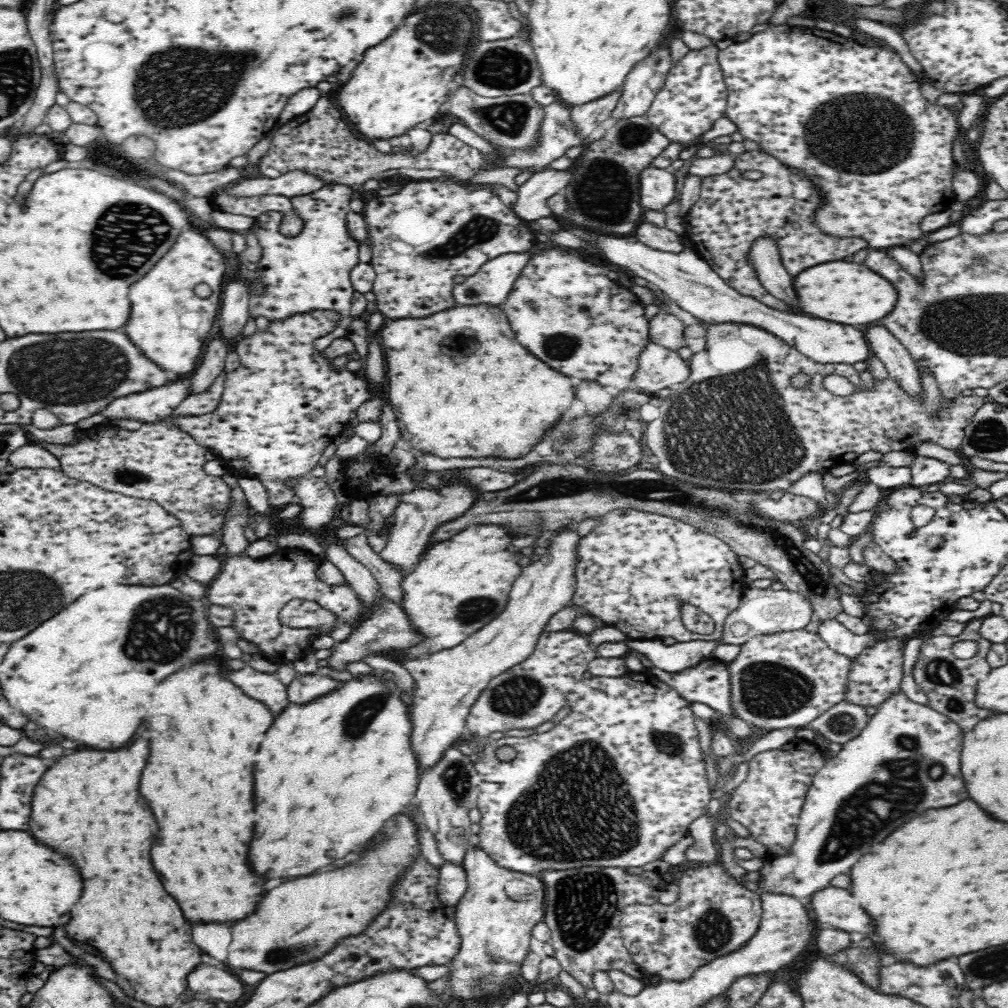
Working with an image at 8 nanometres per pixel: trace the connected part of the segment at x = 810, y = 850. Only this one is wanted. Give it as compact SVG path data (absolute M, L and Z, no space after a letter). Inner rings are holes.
M898 687L894 692L890 693L878 706L877 712L869 717L868 724L860 731L860 734L844 743L842 750L837 756L828 759L828 762L815 774L814 780L808 789L806 800L802 808L800 821L797 827L797 840L792 846L792 851L786 856L780 856L776 860L769 860L764 863L760 870L763 875L763 880L758 883L760 891L772 891L784 893L798 898L806 898L813 895L815 892L830 886L831 881L840 874L846 874L854 868L856 862L860 862L872 846L882 844L896 828L900 828L902 824L906 824L908 820L912 820L914 816L918 816L920 812L924 812L926 808L940 808L940 806L950 806L952 802L960 802L964 798L968 798L968 788L962 786L964 778L960 772L960 754L963 748L963 738L965 732L960 728L960 725L953 720L950 720L942 713L935 711L930 706L920 705L912 701L904 690Z

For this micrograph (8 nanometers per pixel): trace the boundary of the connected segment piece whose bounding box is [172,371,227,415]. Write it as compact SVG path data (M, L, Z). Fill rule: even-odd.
M226 371L217 374L212 384L208 388L202 389L200 394L191 394L186 400L180 402L172 415L203 415L213 411L213 408L219 403L223 394L223 388L226 382Z

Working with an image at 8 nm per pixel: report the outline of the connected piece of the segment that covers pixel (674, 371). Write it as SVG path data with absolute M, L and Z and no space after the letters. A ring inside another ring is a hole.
M651 344L642 352L640 369L632 378L635 388L655 395L661 388L682 383L691 376L689 360L684 360L677 350Z

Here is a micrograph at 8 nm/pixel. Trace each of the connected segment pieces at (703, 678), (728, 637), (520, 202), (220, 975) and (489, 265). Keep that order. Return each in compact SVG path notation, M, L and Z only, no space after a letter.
M704 657L698 664L675 674L656 666L651 666L646 671L658 677L658 680L672 685L689 703L704 702L724 714L732 714L729 668L715 657Z
M746 584L740 604L736 611L727 616L722 638L718 641L742 645L751 636L804 629L812 618L812 605L799 592L788 589L775 590L771 586L761 589Z
M547 170L536 172L518 189L516 203L511 209L525 221L538 220L542 216L553 216L548 200L554 194L568 188L574 180L574 171Z
M198 964L188 974L188 988L192 992L204 992L224 1002L240 1000L244 994L243 985L234 976L226 974L226 970L218 969L210 964Z
M537 241L534 246L531 246L525 251L506 253L489 260L483 267L480 267L480 270L475 275L460 279L455 284L454 297L456 297L456 305L473 305L478 303L499 305L503 303L508 298L513 284L528 262L540 252L550 247L551 245L548 241Z

